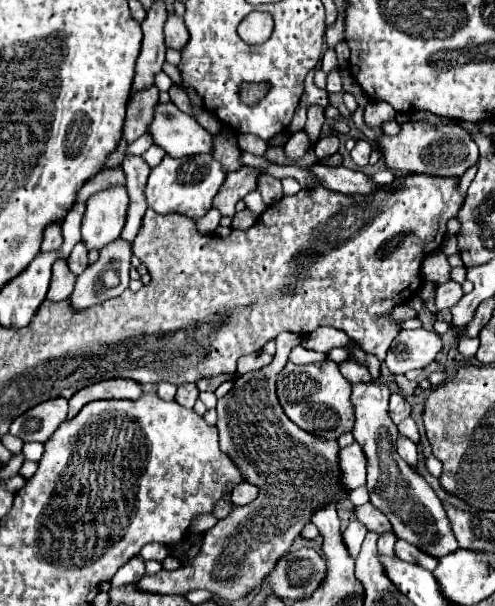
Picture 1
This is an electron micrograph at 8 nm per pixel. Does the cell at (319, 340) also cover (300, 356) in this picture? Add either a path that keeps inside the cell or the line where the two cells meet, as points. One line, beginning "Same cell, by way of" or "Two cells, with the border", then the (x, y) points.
Two cells, with the border (301, 344), (302, 347), (304, 347), (304, 349), (328, 353)

